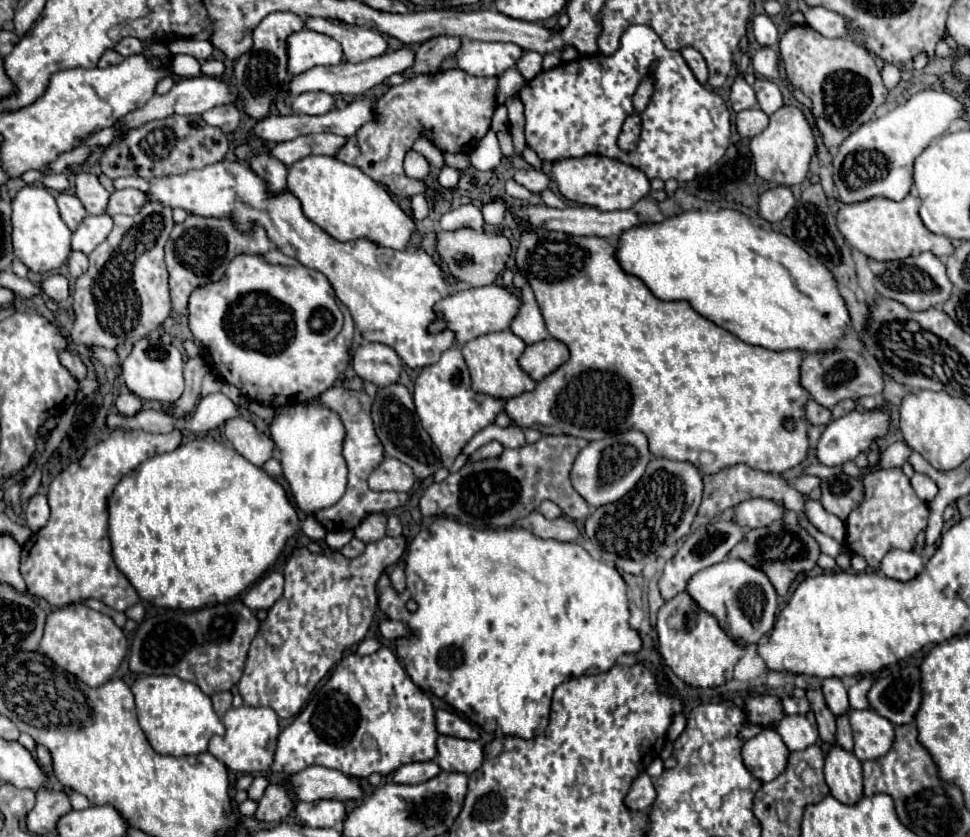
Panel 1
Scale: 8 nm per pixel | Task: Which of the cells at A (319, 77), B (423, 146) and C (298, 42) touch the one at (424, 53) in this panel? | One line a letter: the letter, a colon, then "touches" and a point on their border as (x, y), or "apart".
A: touches (412, 65)
B: apart
C: apart

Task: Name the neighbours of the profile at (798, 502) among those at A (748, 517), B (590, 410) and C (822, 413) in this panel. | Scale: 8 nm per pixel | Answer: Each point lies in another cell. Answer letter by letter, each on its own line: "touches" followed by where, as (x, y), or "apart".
A: touches (763, 499)
B: touches (747, 465)
C: apart

